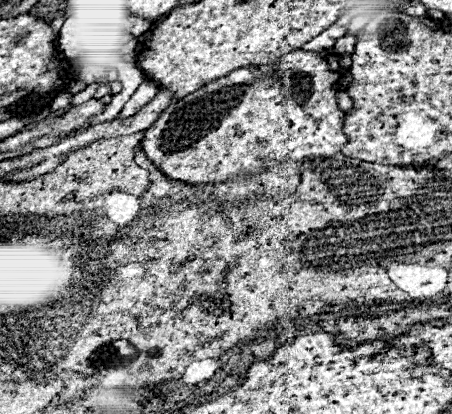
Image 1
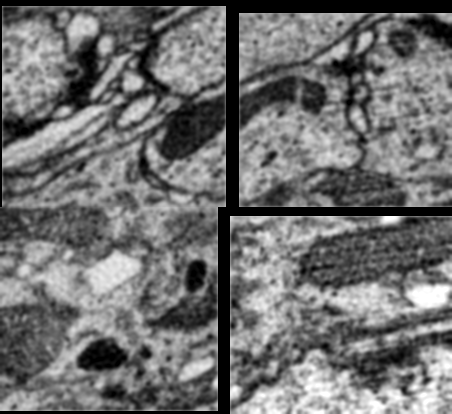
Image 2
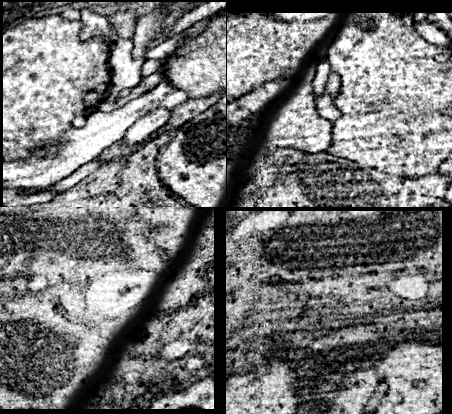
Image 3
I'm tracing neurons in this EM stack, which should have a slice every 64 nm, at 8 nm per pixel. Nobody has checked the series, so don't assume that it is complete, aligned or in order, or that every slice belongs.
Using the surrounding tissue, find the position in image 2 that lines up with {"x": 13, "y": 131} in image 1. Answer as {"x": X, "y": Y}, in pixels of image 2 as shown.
{"x": 15, "y": 136}

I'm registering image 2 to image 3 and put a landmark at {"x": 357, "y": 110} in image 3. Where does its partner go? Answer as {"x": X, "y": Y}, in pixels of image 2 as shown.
{"x": 388, "y": 125}

